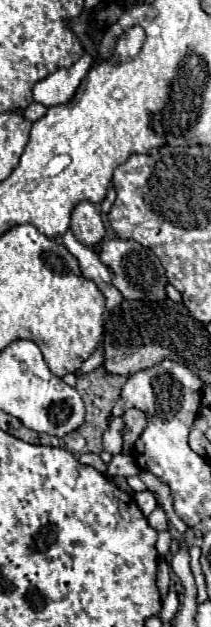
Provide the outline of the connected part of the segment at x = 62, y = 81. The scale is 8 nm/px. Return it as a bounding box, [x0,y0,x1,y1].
[33,51,93,107]

